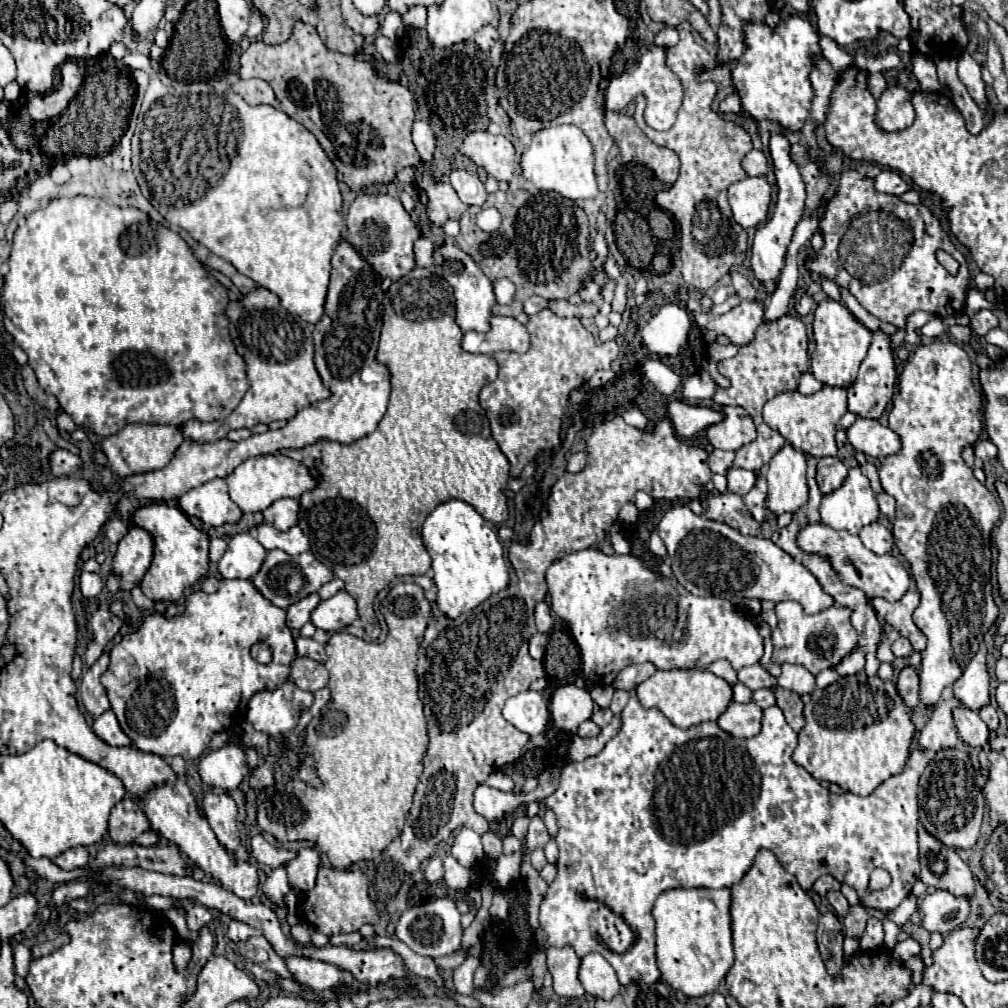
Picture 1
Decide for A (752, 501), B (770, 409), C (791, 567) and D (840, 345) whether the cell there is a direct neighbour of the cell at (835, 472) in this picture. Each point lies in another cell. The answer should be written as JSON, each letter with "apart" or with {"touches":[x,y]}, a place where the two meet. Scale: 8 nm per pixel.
{"A":"apart","B":{"touches":[827,455]},"C":"apart","D":"apart"}

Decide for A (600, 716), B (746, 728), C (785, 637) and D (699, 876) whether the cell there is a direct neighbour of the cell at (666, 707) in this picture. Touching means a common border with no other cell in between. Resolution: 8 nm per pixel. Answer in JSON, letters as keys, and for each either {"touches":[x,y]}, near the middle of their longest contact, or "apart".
{"A":"apart","B":{"touches":[725,710]},"C":"apart","D":{"touches":[665,715]}}

